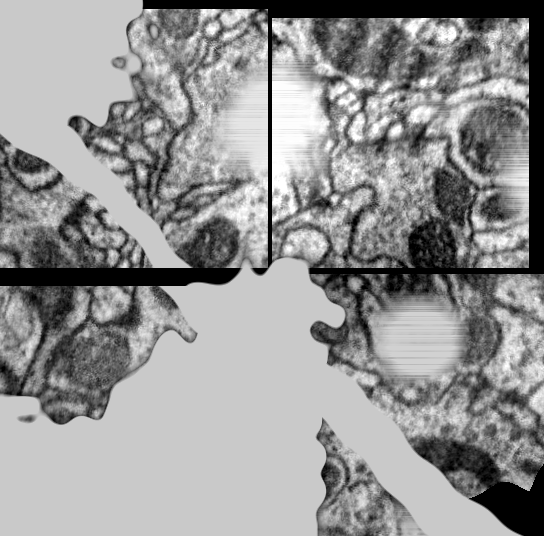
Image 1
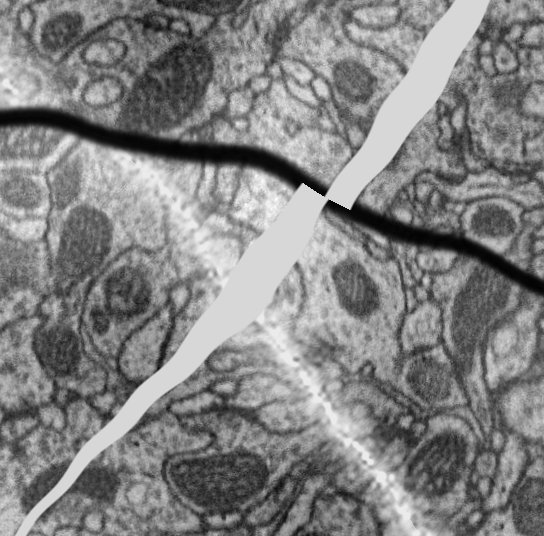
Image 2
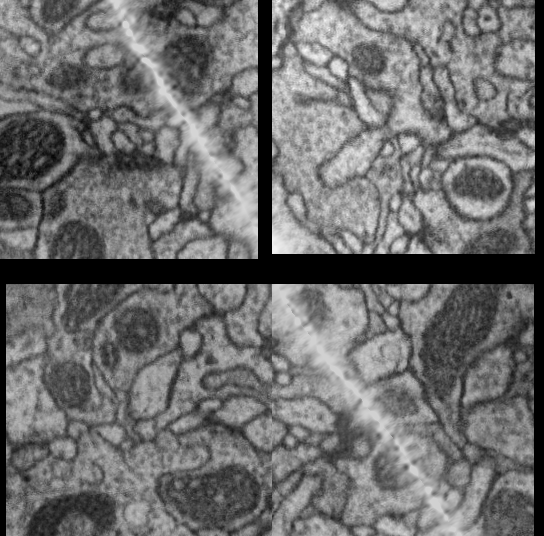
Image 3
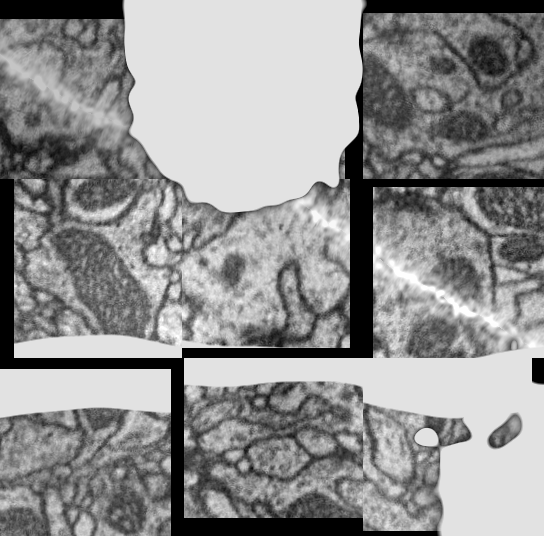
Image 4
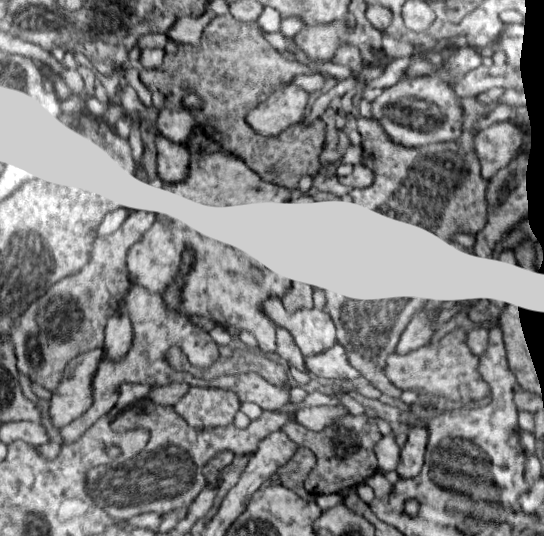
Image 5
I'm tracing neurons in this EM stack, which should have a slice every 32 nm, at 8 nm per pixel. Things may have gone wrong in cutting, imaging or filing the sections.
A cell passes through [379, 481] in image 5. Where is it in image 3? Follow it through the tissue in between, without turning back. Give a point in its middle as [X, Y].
[426, 521]

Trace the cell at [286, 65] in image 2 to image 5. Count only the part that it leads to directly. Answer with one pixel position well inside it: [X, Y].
[246, 10]

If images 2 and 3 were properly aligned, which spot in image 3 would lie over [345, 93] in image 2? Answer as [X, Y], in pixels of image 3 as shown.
[358, 72]

